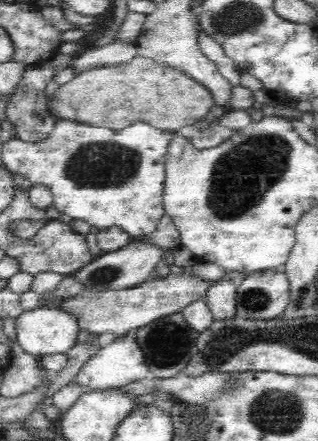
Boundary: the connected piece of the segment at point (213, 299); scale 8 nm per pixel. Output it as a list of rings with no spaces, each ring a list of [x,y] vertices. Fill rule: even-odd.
[[[219,278],[211,284],[207,292],[208,308],[212,319],[233,320],[236,317],[236,291],[238,284],[234,284],[231,278]]]

